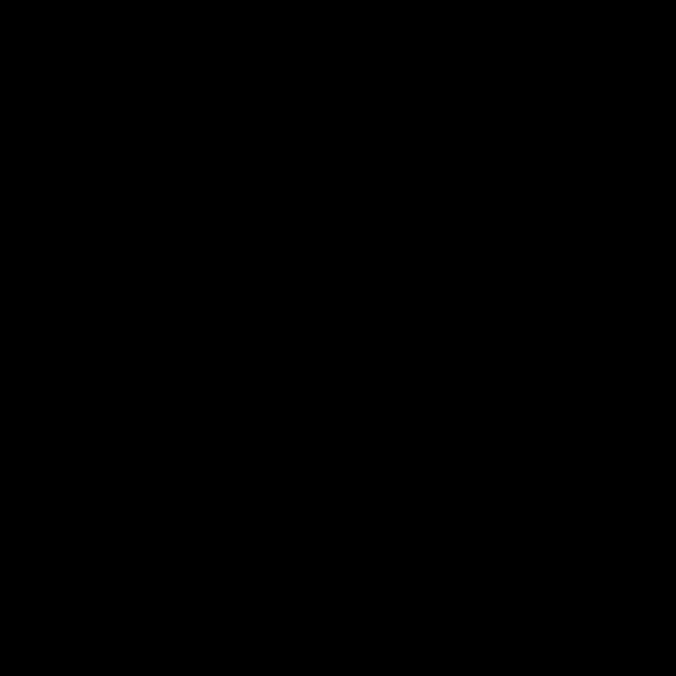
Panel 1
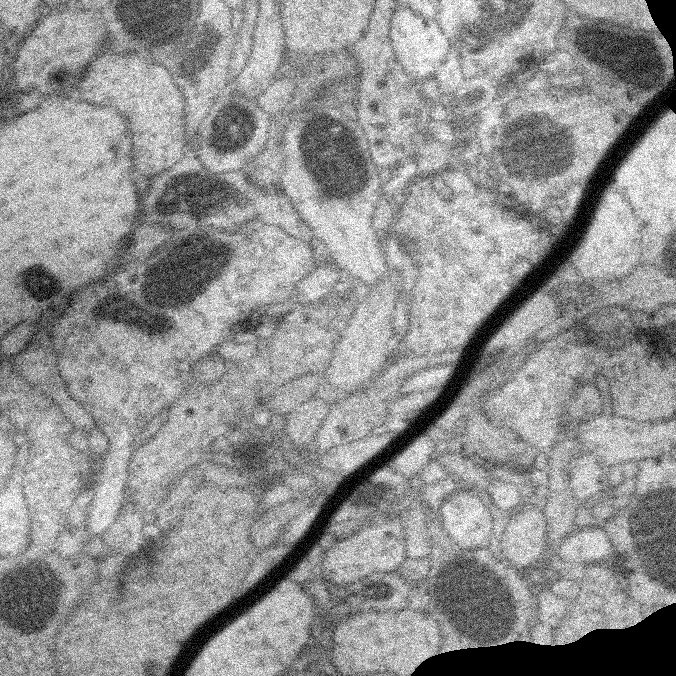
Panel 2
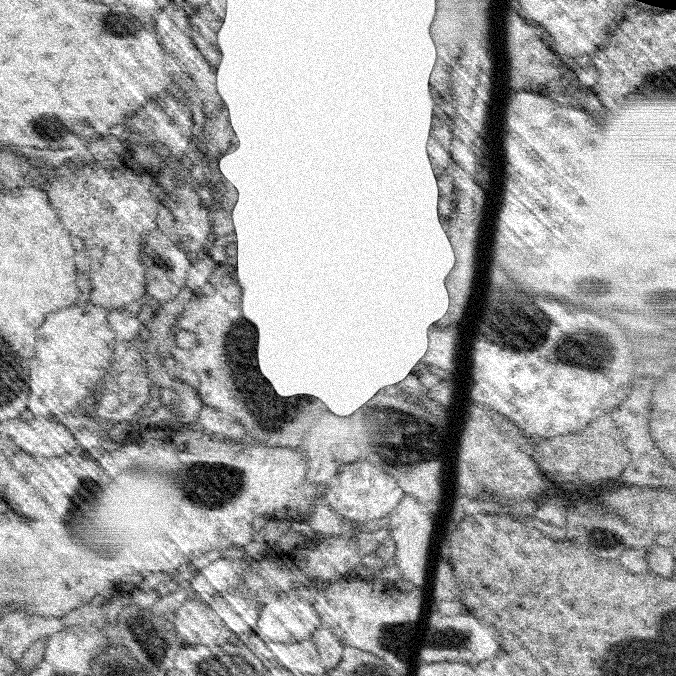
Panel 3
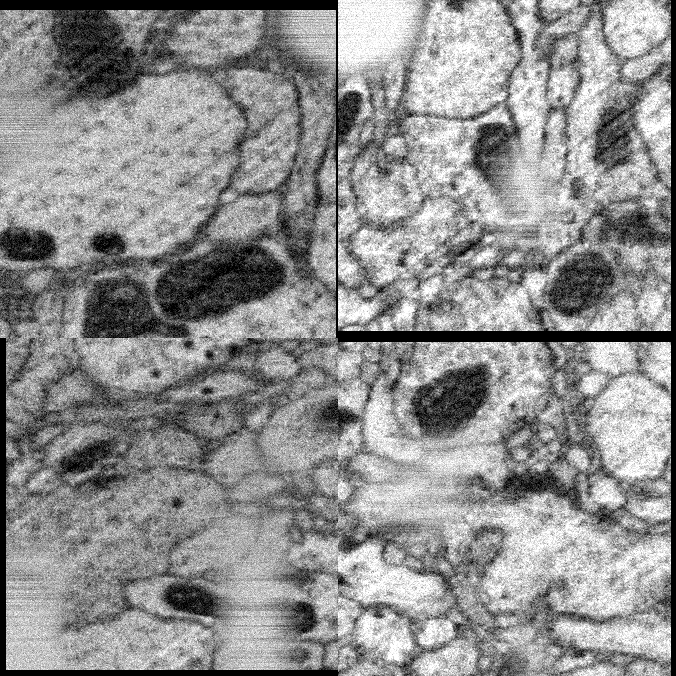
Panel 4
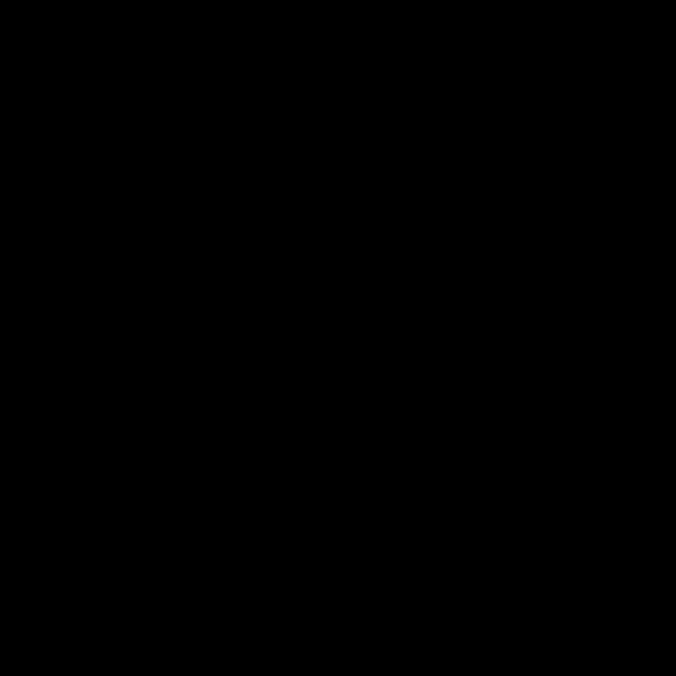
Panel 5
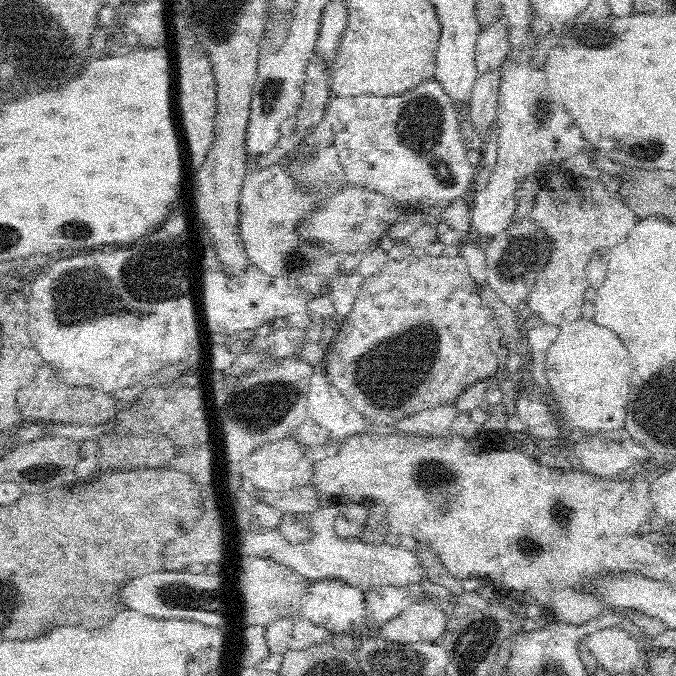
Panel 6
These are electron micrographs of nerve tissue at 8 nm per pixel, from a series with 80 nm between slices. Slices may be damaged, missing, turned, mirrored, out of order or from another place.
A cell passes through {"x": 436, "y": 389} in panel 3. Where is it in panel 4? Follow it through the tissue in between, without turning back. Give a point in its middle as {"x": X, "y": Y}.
{"x": 276, "y": 363}

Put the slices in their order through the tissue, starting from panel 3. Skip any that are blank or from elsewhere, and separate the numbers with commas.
3, 6, 4, 2

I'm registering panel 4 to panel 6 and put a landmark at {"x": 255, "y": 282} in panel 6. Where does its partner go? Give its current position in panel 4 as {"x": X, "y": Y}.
{"x": 323, "y": 312}

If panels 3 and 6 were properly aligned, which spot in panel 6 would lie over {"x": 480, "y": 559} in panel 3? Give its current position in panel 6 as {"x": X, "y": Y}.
{"x": 158, "y": 516}

